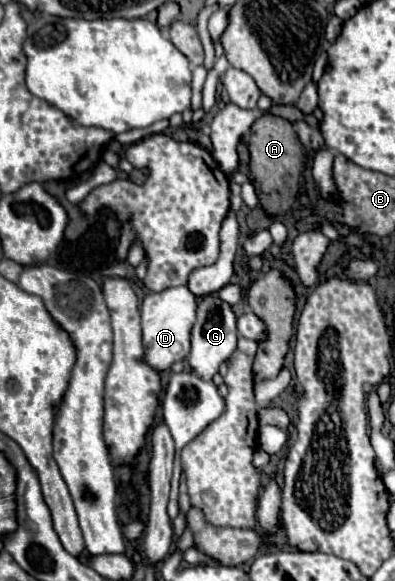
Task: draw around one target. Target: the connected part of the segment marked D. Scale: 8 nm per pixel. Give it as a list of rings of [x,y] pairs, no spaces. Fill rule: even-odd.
[[[186,286],[166,288],[158,294],[146,294],[140,306],[142,314],[142,342],[144,342],[144,362],[154,372],[170,370],[174,362],[180,362],[190,352],[190,330],[196,322],[196,298]]]

